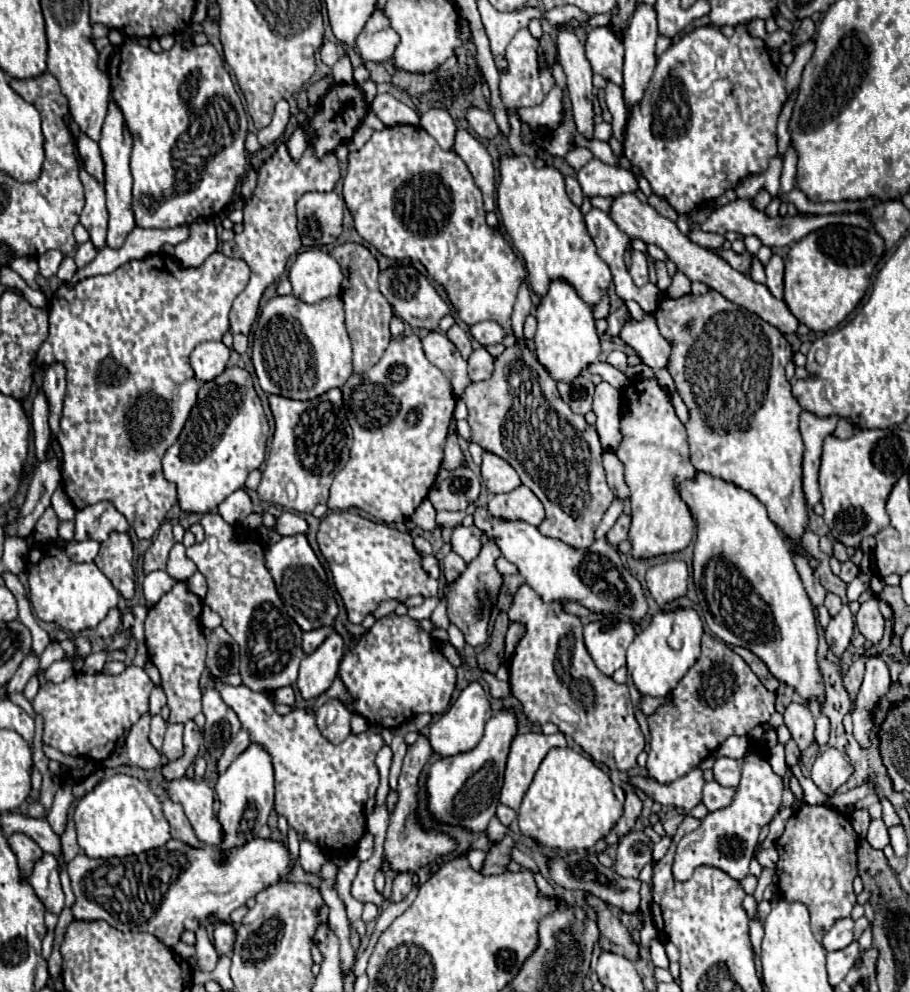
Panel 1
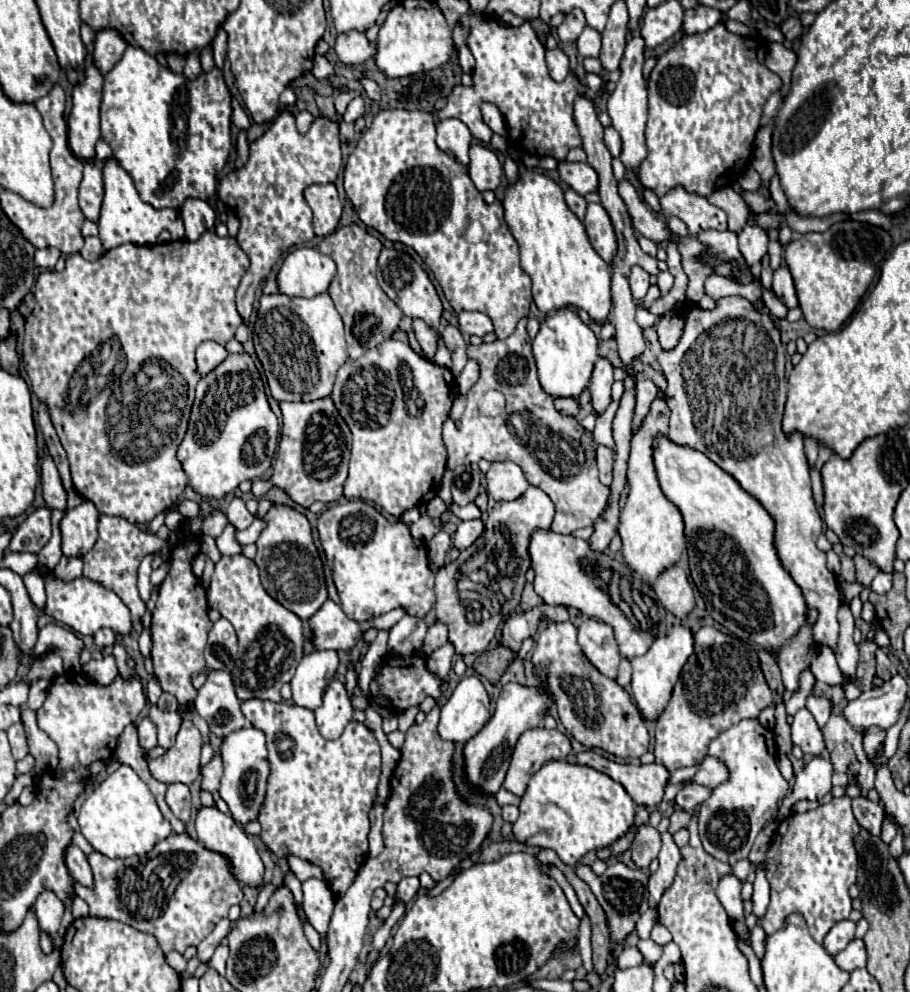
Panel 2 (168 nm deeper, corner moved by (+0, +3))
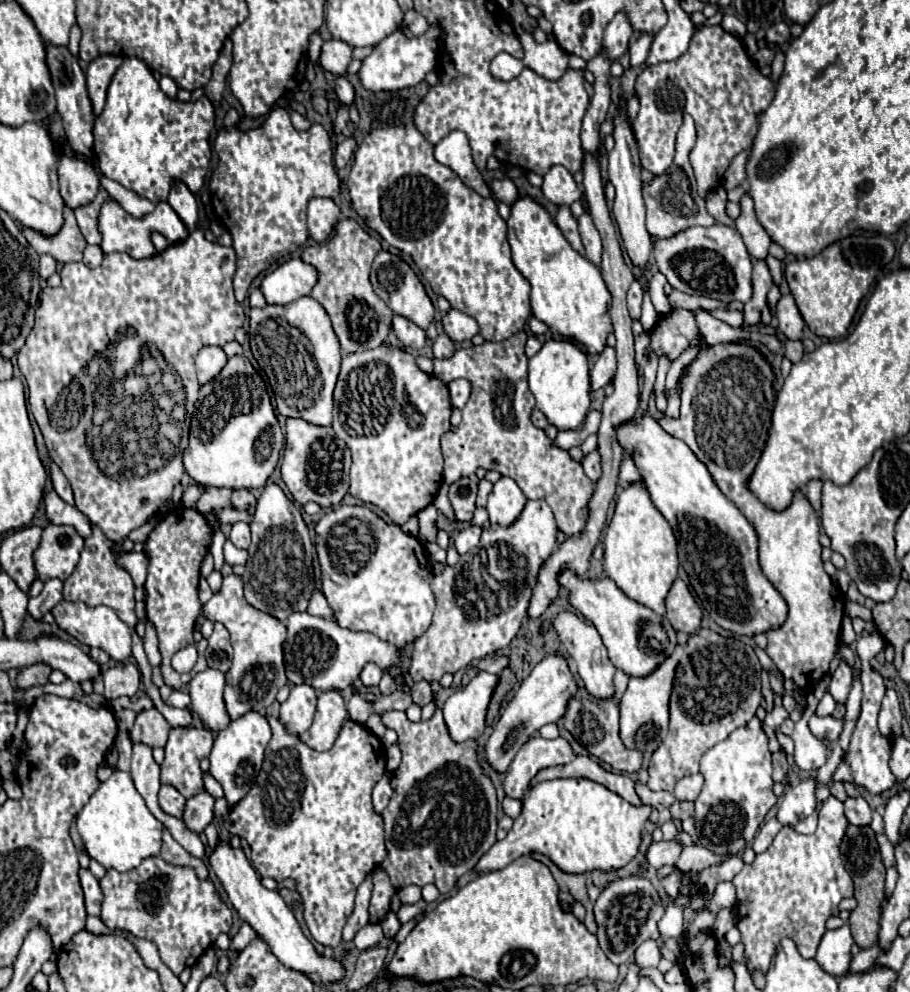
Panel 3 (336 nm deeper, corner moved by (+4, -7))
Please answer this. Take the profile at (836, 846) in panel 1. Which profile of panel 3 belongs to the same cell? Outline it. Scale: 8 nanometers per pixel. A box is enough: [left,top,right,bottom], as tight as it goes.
[733,796,853,976]

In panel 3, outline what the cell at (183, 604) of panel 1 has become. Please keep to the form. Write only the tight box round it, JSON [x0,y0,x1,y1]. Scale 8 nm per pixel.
[143,508,213,690]

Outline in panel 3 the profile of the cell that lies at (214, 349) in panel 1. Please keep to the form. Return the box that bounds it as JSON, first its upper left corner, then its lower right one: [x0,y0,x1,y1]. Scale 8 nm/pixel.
[197,346,227,384]

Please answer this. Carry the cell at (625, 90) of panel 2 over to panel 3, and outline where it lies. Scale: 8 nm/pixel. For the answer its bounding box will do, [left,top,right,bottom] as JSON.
[609,102,651,270]

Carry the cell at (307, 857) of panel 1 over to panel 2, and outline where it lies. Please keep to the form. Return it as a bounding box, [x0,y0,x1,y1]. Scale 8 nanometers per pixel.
[303,878,335,938]

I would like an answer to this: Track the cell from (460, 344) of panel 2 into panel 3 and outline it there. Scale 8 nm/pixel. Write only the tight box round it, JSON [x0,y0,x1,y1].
[433,334,455,358]

